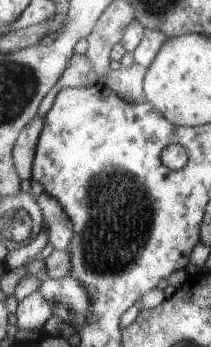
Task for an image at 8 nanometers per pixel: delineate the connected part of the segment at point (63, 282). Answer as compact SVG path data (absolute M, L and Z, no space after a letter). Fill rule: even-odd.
M72 275L59 279L48 278L38 288L57 317L67 320L78 329L89 321L88 293L80 279Z

